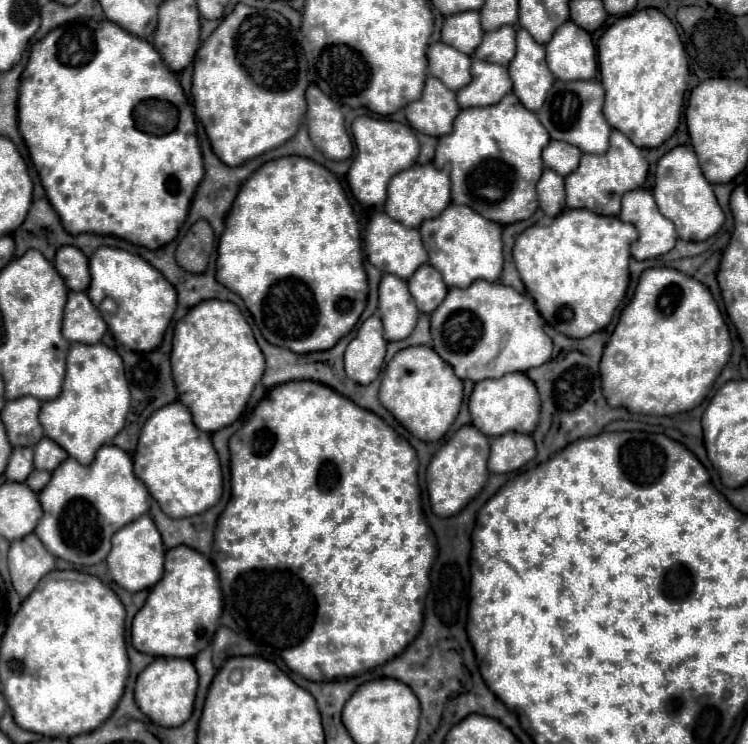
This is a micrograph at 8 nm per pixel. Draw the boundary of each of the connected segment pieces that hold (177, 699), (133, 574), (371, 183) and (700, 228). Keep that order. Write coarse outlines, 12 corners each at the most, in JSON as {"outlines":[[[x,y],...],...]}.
{"outlines":[[[155,658],[135,684],[141,712],[161,726],[189,720],[197,672]],[[149,514],[111,540],[111,578],[129,592],[163,576],[159,530]],[[373,116],[353,120],[347,172],[361,204],[381,206],[387,182],[419,156],[415,130]],[[687,146],[657,162],[653,196],[683,240],[725,222]]]}

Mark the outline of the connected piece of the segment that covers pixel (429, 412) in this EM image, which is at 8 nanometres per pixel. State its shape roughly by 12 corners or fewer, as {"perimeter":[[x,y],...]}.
{"perimeter":[[431,346],[399,350],[379,402],[419,440],[441,440],[463,382]]}

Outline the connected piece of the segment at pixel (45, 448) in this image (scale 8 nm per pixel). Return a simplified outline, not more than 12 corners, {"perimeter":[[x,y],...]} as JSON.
{"perimeter":[[43,436],[35,450],[35,468],[53,472],[69,456]]}

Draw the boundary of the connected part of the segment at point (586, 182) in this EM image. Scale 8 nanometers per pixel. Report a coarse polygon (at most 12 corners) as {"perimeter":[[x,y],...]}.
{"perimeter":[[623,132],[565,176],[567,208],[617,216],[647,158]]}

